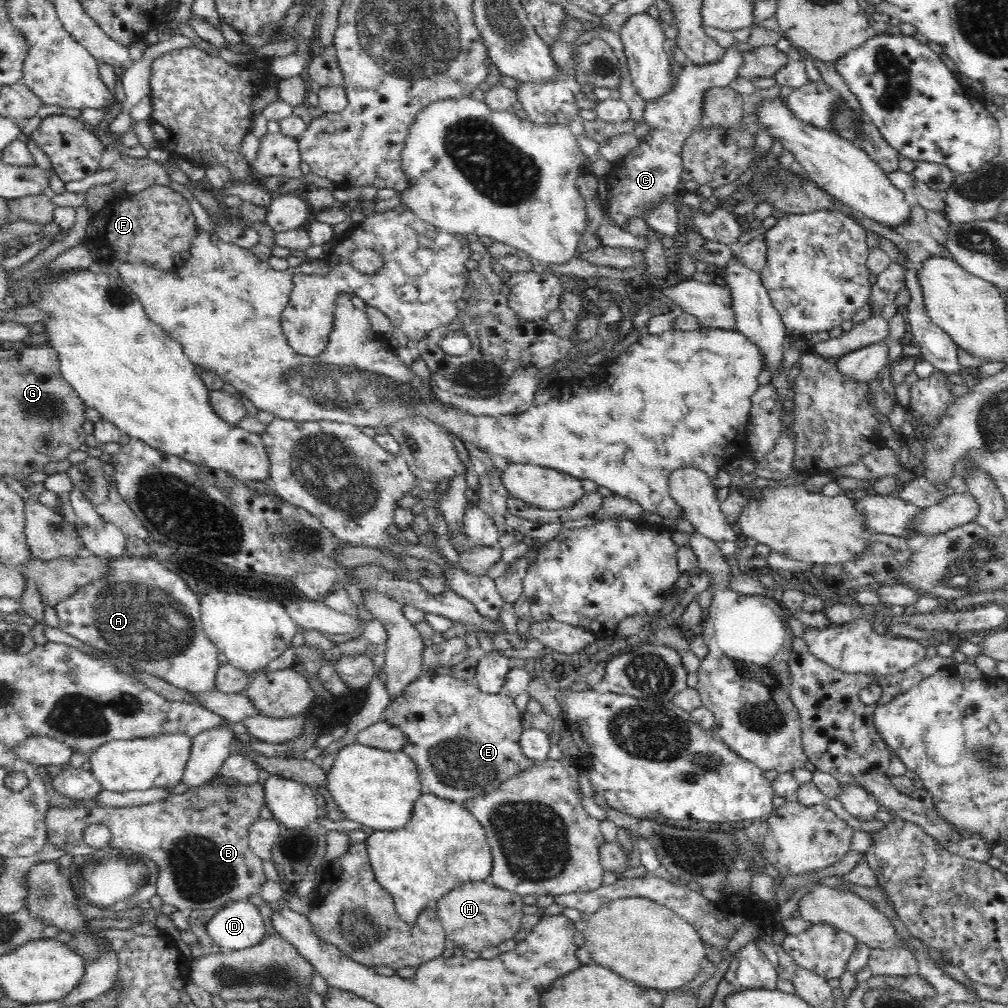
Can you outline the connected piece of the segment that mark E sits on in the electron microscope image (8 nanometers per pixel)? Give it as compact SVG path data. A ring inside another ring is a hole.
M422 674L406 686L402 694L390 699L380 720L400 729L405 735L401 749L417 766L421 787L440 799L461 802L474 800L484 793L494 792L504 782L519 776L532 766L540 764L523 754L520 745L522 712L514 699L500 693L482 692L473 682L448 675Z

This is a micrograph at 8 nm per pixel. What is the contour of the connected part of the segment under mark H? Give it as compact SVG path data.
M490 879L477 883L463 883L454 888L434 906L440 922L445 930L445 938L464 950L482 952L486 948L497 947L501 942L522 935L522 916L524 916L522 896L512 895Z

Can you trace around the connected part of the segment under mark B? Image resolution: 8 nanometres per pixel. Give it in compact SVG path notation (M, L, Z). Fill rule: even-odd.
M234 780L233 784L202 784L168 799L122 808L51 807L46 816L47 842L72 856L90 858L96 851L84 841L84 828L90 824L104 824L111 832L109 845L115 852L148 856L158 868L157 895L165 908L186 912L223 907L229 901L246 901L260 895L267 881L265 863L249 847L249 828L261 819L262 807L267 806L265 784L246 785Z

